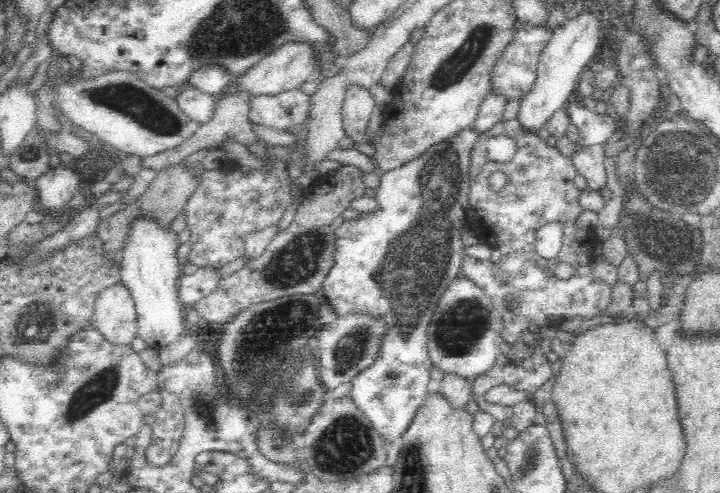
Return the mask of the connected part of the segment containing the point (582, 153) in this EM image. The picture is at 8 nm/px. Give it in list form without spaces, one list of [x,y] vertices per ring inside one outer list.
[[[604,143],[578,147],[571,158],[578,174],[588,182],[587,188],[590,191],[600,190],[606,186]]]

